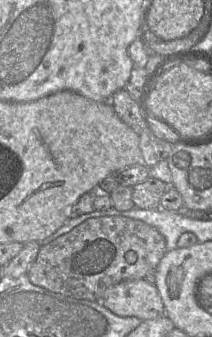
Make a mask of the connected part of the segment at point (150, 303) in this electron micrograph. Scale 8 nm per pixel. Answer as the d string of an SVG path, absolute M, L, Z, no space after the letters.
M146 279L126 280L107 287L103 293L101 303L118 316L137 317L142 321L166 315L165 307L157 287Z

